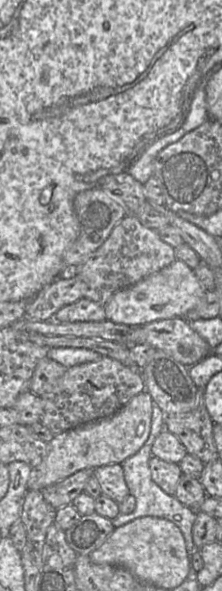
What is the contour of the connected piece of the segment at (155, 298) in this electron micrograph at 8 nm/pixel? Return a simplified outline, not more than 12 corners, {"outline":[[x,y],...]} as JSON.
{"outline":[[175,260],[116,292],[106,320],[137,327],[184,318],[205,294]]}

